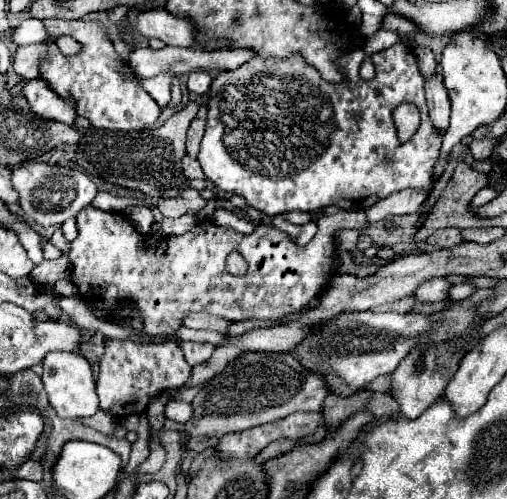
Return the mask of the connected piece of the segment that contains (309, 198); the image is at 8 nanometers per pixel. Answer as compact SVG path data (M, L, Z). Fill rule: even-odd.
M403 42L375 52L373 80L363 80L359 76L363 58L363 50L353 50L335 60L335 66L343 74L339 84L325 82L315 66L305 64L301 54L293 54L285 60L255 56L237 70L219 72L209 90L207 130L197 156L205 176L219 190L243 196L249 206L269 216L291 210L317 212L325 206L365 210L393 192L407 188L419 192L429 190L433 184L433 168L439 160L443 134L433 134L433 124L429 122L425 104L425 78L419 72L415 54ZM403 102L415 104L421 112L421 124L407 142L399 142L393 122L393 110Z

